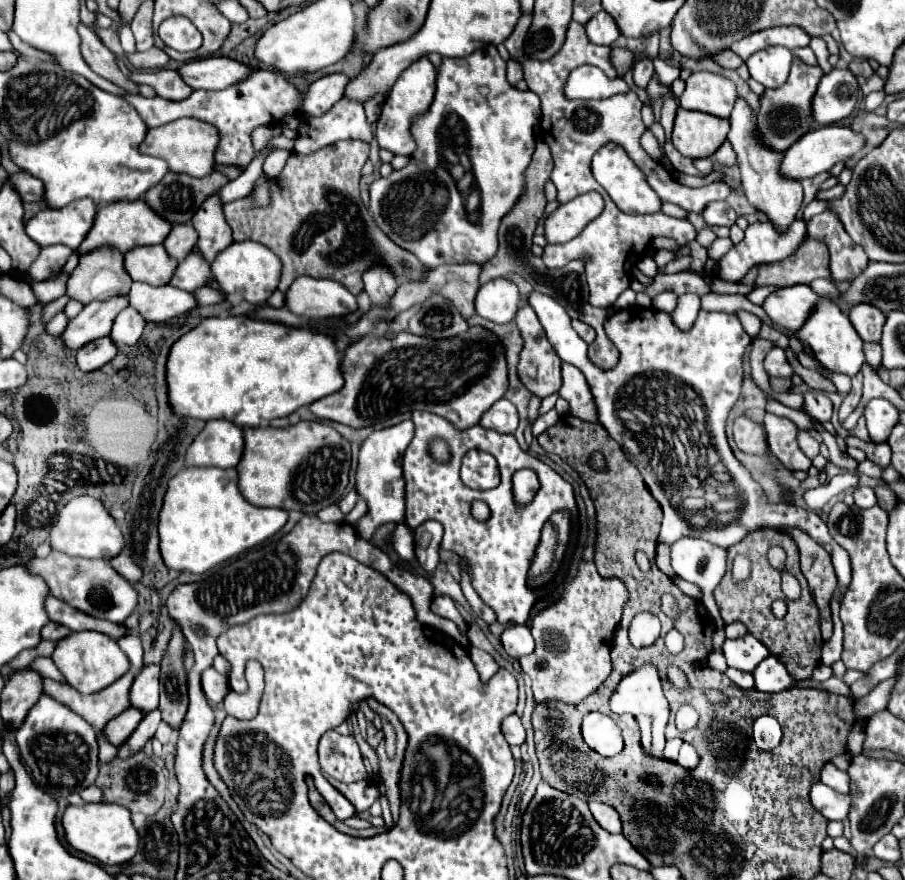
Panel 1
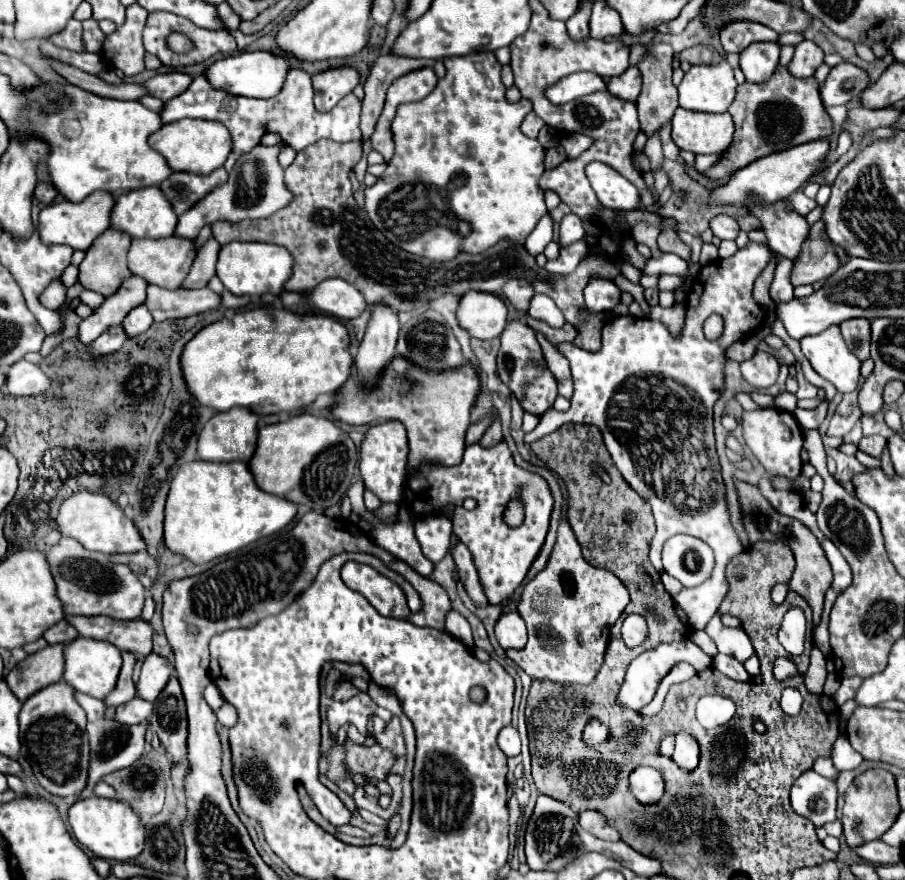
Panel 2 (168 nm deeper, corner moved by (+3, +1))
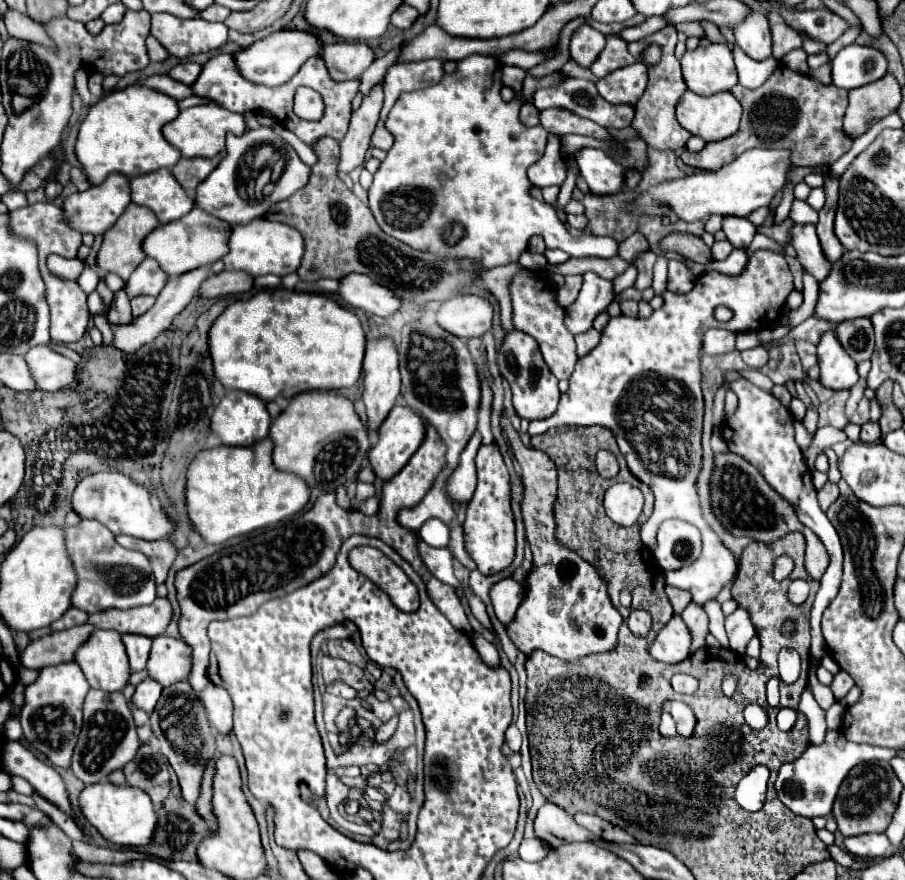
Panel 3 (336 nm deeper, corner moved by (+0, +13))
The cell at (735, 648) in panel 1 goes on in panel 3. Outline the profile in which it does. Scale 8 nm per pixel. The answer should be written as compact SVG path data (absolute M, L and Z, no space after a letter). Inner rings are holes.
M741 607L735 613L731 613L729 617L725 617L725 631L729 637L729 647L739 655L745 653L747 643L755 637L753 623L751 623L747 611Z

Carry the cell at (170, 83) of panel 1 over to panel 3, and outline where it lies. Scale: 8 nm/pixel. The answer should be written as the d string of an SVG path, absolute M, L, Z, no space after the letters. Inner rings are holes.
M181 63L181 65L175 65L171 71L169 71L169 77L179 81L179 83L185 83L185 85L191 85L197 75L199 75L201 67L197 63Z

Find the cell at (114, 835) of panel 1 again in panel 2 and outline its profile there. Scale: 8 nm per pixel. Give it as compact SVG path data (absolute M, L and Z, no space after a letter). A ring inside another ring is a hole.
M96 795L88 799L78 799L68 811L68 821L74 831L74 837L96 857L108 861L130 861L136 859L136 855L140 855L140 851L144 849L144 825L140 817L132 811L132 807L128 807L122 801L104 799Z

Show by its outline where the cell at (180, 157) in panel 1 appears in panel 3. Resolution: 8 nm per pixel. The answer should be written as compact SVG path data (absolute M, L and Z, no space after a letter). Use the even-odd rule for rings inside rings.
M215 103L183 109L173 121L169 121L163 127L163 137L173 147L177 147L183 157L205 157L205 159L215 157L219 151L225 149L225 135L227 133L243 135L245 133L245 121L241 115L231 113L231 111L227 111Z

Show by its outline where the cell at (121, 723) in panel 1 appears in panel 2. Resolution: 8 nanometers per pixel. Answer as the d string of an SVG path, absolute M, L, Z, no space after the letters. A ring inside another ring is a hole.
M134 697L132 701L116 707L114 719L122 725L136 725L136 723L146 723L150 715L152 715L152 703Z

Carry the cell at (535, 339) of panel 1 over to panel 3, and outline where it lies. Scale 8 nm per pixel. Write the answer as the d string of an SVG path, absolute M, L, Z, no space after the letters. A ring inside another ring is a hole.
M511 329L505 335L503 345L497 353L497 365L501 369L501 375L511 385L513 407L521 417L533 421L533 419L545 419L545 417L555 413L557 403L559 403L559 395L561 395L559 387L557 387L557 379L549 371L547 363L543 361L539 345L531 335L523 333L523 331L517 331L517 329Z

